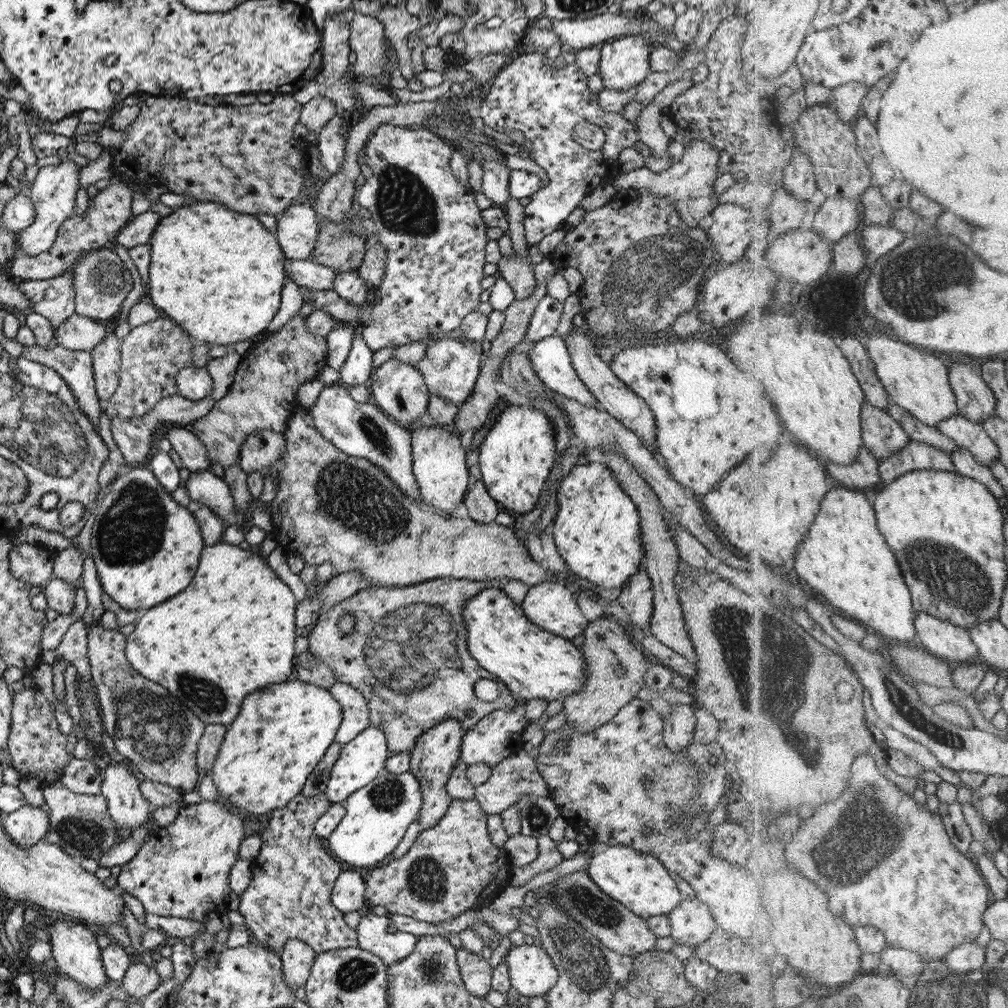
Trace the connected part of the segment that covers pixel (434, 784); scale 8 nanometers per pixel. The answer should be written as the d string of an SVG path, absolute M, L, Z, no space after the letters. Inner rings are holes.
M445 719L422 732L409 750L409 772L419 781L422 794L421 808L416 820L421 830L432 827L447 810L452 798L447 794L445 785L452 768L460 758L463 728L457 719Z

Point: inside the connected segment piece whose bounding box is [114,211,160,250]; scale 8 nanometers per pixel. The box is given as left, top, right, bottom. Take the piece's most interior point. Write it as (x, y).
(137, 231)

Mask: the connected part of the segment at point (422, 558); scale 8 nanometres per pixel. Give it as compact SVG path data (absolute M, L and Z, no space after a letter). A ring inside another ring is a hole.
M297 405L286 422L284 430L284 449L278 459L274 460L267 469L261 470L261 475L276 476L276 493L273 500L268 505L268 513L272 526L272 535L278 543L281 544L287 556L299 556L303 560L303 564L319 566L329 562L333 568L332 576L345 574L345 572L359 572L363 576L363 580L369 586L377 586L377 588L399 588L418 584L427 580L435 580L435 578L451 577L454 579L466 579L469 581L495 581L505 583L510 579L521 581L521 583L533 587L542 581L550 581L549 572L541 565L535 564L527 552L526 546L523 546L519 539L515 537L513 528L505 528L495 522L478 523L471 519L457 519L451 516L443 516L437 513L433 507L420 507L420 505L412 502L404 495L399 487L393 484L393 481L382 472L382 470L371 464L364 458L347 456L338 448L335 448L331 441L325 440L323 435L315 428L312 416L306 407Z

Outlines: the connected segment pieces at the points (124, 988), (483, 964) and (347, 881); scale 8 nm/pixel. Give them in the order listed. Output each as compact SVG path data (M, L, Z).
M142 961L130 964L120 980L121 997L129 996L143 999L160 984L160 978L154 967Z
M463 947L456 949L456 961L464 987L476 997L485 997L490 987L492 968L480 953L469 953Z
M341 871L334 880L330 901L341 912L357 911L363 906L365 883L359 872Z

